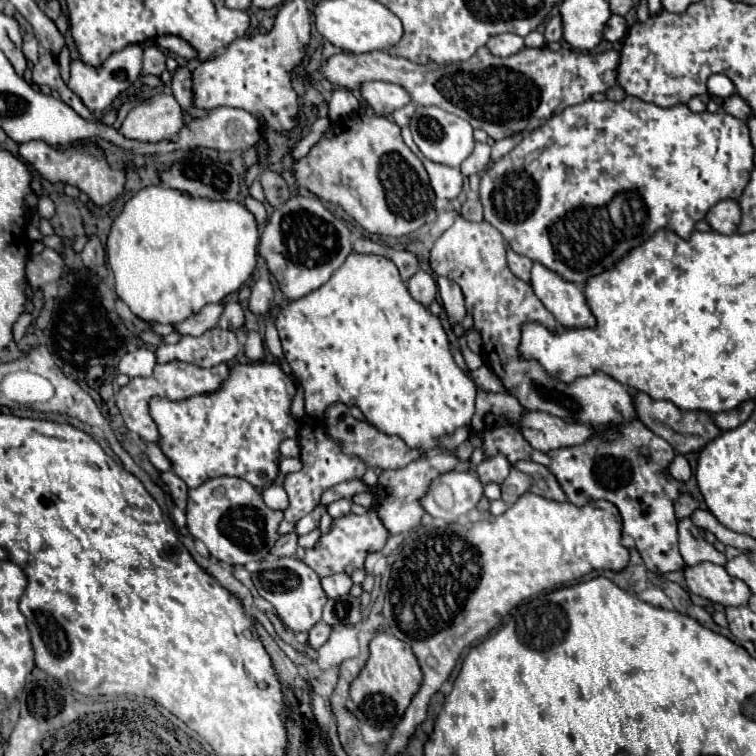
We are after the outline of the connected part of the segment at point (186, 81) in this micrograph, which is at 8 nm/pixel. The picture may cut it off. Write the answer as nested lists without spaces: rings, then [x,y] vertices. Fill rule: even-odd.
[[[179,66],[173,74],[173,80],[171,80],[171,86],[173,86],[173,96],[177,98],[177,102],[183,106],[183,108],[189,108],[193,106],[193,96],[191,96],[191,72],[185,68],[185,66]]]

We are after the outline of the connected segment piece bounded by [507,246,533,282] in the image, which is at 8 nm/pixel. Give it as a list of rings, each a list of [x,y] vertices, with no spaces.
[[[507,246],[507,264],[509,264],[511,272],[513,272],[517,278],[529,282],[529,270],[531,270],[531,264],[533,264],[533,262],[531,262],[527,256],[521,256],[521,254],[513,252],[513,250]]]

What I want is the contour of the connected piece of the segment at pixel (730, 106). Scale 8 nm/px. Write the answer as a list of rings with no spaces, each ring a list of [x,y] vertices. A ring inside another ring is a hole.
[[[733,94],[733,96],[729,96],[729,98],[725,100],[723,110],[725,110],[727,114],[739,118],[739,120],[747,120],[747,118],[751,116],[751,106],[749,106],[741,96],[737,96],[737,94]]]

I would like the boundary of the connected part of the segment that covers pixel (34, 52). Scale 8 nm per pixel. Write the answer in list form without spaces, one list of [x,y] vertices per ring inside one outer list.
[[[25,36],[23,38],[23,54],[31,62],[37,62],[39,60],[39,44],[37,44],[37,38],[35,36]]]

